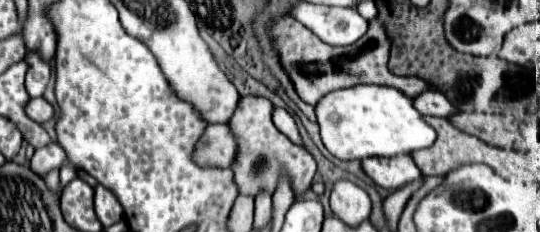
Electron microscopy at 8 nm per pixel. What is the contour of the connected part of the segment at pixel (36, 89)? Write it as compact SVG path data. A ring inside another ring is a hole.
M28 51L26 53L26 63L28 63L26 91L30 93L30 97L42 97L46 87L48 87L50 77L52 77L50 61L42 59L36 51Z

